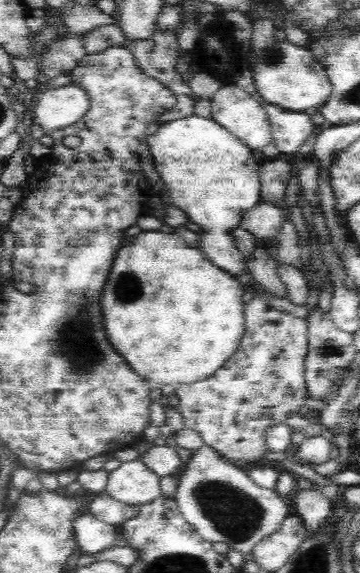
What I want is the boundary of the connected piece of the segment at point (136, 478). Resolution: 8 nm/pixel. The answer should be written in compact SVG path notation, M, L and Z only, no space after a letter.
M139 457L123 462L117 469L108 472L105 492L125 505L140 507L162 495L160 477Z

